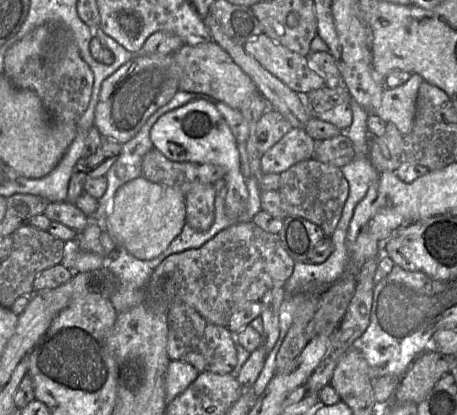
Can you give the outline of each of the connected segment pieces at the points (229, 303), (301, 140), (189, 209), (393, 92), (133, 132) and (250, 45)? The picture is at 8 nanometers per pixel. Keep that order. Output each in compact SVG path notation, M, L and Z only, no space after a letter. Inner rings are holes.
M239 222L218 233L197 249L166 258L153 272L146 287L146 305L152 312L167 312L172 302L184 302L212 324L228 327L232 317L247 305L260 301L274 287L284 287L294 270L295 261L284 249L279 234L264 231L250 222Z
M292 127L275 145L261 155L263 174L280 174L293 165L314 156L317 141L304 129Z
M197 184L186 195L186 222L199 232L209 230L215 219L215 187Z
M411 73L410 79L395 88L385 88L377 114L384 121L392 122L402 134L412 131L418 89L424 81L421 75Z
M173 54L135 55L107 77L95 109L94 125L103 138L122 145L135 137L146 121L179 91L179 68Z
M264 33L251 38L243 47L265 69L300 95L325 86L324 76L311 65L308 57L289 50Z

